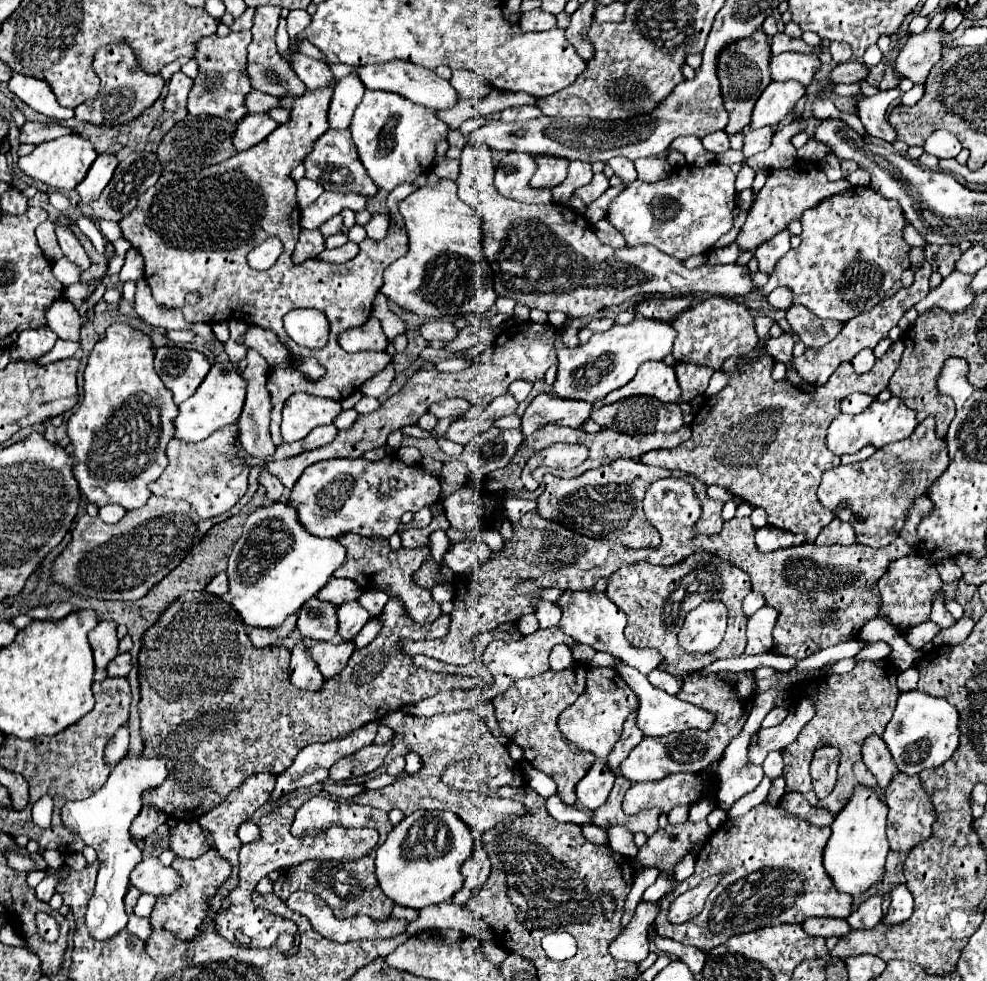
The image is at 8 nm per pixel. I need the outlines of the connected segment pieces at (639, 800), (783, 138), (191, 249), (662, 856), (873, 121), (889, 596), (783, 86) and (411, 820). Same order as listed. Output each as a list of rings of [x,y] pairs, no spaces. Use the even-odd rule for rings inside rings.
[[[669,775],[661,783],[631,785],[623,799],[623,811],[631,815],[659,807],[661,813],[669,813],[677,805],[691,805],[703,797],[715,797],[715,789],[707,785],[703,775]]]
[[[805,119],[793,121],[791,125],[787,125],[787,127],[781,129],[779,133],[775,133],[773,143],[771,143],[771,147],[769,147],[767,151],[749,157],[745,163],[747,163],[755,173],[759,173],[759,171],[763,171],[763,169],[789,167],[789,165],[795,161],[795,153],[797,153],[797,149],[795,149],[793,143],[791,143],[791,137],[793,137],[795,133],[805,131],[805,127],[807,127]]]
[[[333,85],[327,87],[327,91],[309,91],[295,99],[291,121],[287,125],[277,127],[263,139],[263,143],[241,151],[219,165],[211,165],[197,173],[163,173],[159,181],[141,195],[137,207],[119,221],[123,237],[145,257],[145,279],[151,285],[157,303],[165,307],[181,307],[187,323],[241,319],[249,325],[271,329],[295,357],[317,357],[319,363],[325,365],[327,375],[321,381],[307,381],[294,365],[289,364],[268,373],[267,389],[273,403],[271,437],[275,445],[283,443],[279,425],[281,409],[289,395],[303,391],[343,401],[359,391],[365,381],[381,373],[392,360],[386,351],[347,353],[337,343],[341,331],[365,323],[383,283],[385,267],[407,253],[407,231],[403,225],[395,225],[391,213],[385,239],[363,239],[357,257],[343,265],[325,261],[303,261],[295,265],[291,261],[301,231],[291,171],[305,161],[315,139],[329,129],[327,107],[331,91]],[[239,173],[243,173],[243,177],[239,177]],[[269,237],[285,241],[285,251],[269,271],[255,271],[247,265],[247,253]],[[193,289],[201,289],[203,297],[197,305],[189,307],[185,305],[185,295]],[[297,307],[311,307],[325,313],[331,331],[323,349],[297,347],[285,333],[283,315]]]
[[[707,821],[699,823],[683,823],[677,827],[665,827],[657,829],[655,835],[649,837],[649,841],[639,849],[637,859],[643,865],[657,867],[660,873],[674,877],[674,867],[681,860],[687,851],[703,841],[711,833],[711,827]]]
[[[904,78],[899,87],[895,89],[879,91],[875,97],[859,95],[855,99],[855,103],[859,105],[859,119],[863,121],[863,125],[865,125],[869,135],[873,135],[877,139],[883,139],[887,143],[895,143],[897,141],[897,131],[889,125],[889,121],[885,116],[885,109],[901,92],[903,94],[913,86],[914,83],[910,79]]]
[[[907,555],[889,565],[885,575],[879,579],[879,591],[881,591],[881,609],[879,613],[887,615],[893,627],[901,633],[907,635],[911,627],[923,623],[929,619],[931,613],[931,603],[935,595],[941,591],[943,581],[933,565],[929,565],[923,557],[919,555]]]
[[[773,81],[759,97],[753,119],[747,129],[759,129],[765,125],[777,125],[789,111],[793,111],[795,103],[805,95],[805,87],[797,81]]]
[[[415,811],[393,827],[385,843],[375,851],[377,879],[383,893],[397,905],[419,911],[449,901],[463,887],[463,875],[459,869],[463,861],[471,857],[473,835],[455,813]]]

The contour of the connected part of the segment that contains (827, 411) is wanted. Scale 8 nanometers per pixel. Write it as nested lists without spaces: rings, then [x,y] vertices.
[[[895,341],[889,351],[875,361],[875,367],[869,373],[857,375],[851,367],[851,363],[841,363],[835,373],[831,375],[829,383],[823,387],[817,387],[815,393],[801,391],[799,387],[791,385],[789,381],[773,381],[771,372],[774,361],[767,351],[753,363],[743,365],[739,373],[733,373],[729,383],[713,397],[707,397],[705,403],[701,405],[699,413],[695,415],[691,423],[691,439],[675,449],[657,449],[641,455],[639,459],[647,465],[657,465],[665,469],[679,469],[683,473],[695,475],[701,479],[705,485],[719,485],[733,493],[735,497],[741,497],[743,501],[751,503],[753,507],[763,507],[769,515],[769,525],[777,529],[785,529],[791,533],[805,533],[807,543],[815,543],[817,535],[821,533],[823,527],[835,519],[817,499],[817,487],[823,471],[827,467],[839,465],[839,457],[827,451],[825,437],[827,437],[827,427],[831,421],[841,413],[839,405],[851,393],[867,393],[877,397],[883,390],[887,389],[889,379],[899,367],[901,355],[903,355],[903,341]]]

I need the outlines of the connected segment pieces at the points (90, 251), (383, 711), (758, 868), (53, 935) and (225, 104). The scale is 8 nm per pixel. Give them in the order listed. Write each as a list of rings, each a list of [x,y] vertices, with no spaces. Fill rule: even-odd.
[[[73,225],[73,233],[79,237],[79,241],[81,241],[81,245],[83,245],[83,249],[87,251],[87,255],[91,257],[91,269],[89,271],[83,271],[83,283],[85,281],[91,281],[91,279],[97,279],[99,275],[103,277],[105,275],[105,271],[107,271],[107,259],[103,257],[103,255],[99,255],[97,251],[95,251],[95,247],[93,247],[93,243]]]
[[[193,591],[193,593],[187,593],[187,595],[181,595],[177,599],[177,603],[171,603],[171,607],[167,611],[163,611],[163,615],[159,617],[159,623],[155,623],[155,627],[151,627],[147,631],[147,635],[143,637],[143,647],[141,647],[141,653],[139,653],[139,679],[141,679],[141,701],[139,701],[139,713],[141,713],[141,733],[143,733],[143,743],[145,743],[145,753],[147,755],[161,755],[161,759],[165,759],[167,763],[167,769],[169,769],[169,777],[167,777],[167,789],[155,789],[155,791],[147,791],[147,795],[143,795],[143,803],[145,805],[153,805],[157,809],[161,809],[163,813],[167,813],[169,817],[173,819],[179,819],[179,821],[197,821],[201,815],[205,815],[207,811],[211,811],[213,807],[217,807],[233,789],[237,789],[247,777],[251,775],[257,775],[257,773],[273,773],[273,775],[279,775],[283,773],[287,767],[291,767],[291,763],[295,761],[297,753],[311,745],[311,743],[327,743],[327,741],[333,741],[333,739],[341,739],[341,737],[347,737],[351,731],[367,725],[369,721],[381,721],[387,713],[391,711],[397,711],[405,705],[411,705],[411,703],[417,703],[425,697],[433,697],[435,693],[439,691],[451,691],[451,689],[483,689],[485,687],[485,681],[481,677],[463,677],[463,675],[445,675],[445,673],[431,673],[427,669],[421,669],[421,667],[415,667],[413,665],[413,657],[407,655],[403,649],[399,649],[399,643],[401,641],[419,641],[419,639],[435,639],[435,637],[445,637],[447,631],[449,631],[449,623],[451,623],[451,617],[441,613],[441,617],[431,623],[431,625],[419,625],[415,623],[413,619],[407,619],[407,611],[403,611],[403,603],[399,603],[397,599],[391,599],[385,609],[383,609],[383,627],[381,631],[377,633],[375,641],[369,643],[367,647],[355,651],[347,663],[347,667],[325,681],[323,689],[317,691],[317,693],[311,693],[311,691],[303,691],[299,687],[295,687],[289,679],[289,657],[291,653],[283,647],[267,647],[267,649],[257,649],[253,647],[253,643],[249,641],[247,633],[245,633],[245,627],[243,623],[239,623],[239,617],[235,615],[235,611],[231,611],[231,607],[227,607],[227,603],[223,603],[221,597],[215,597],[215,595],[209,595],[205,591]]]
[[[769,803],[757,805],[749,813],[725,821],[697,855],[695,875],[691,877],[703,879],[727,871],[719,887],[711,891],[703,913],[683,925],[667,921],[667,909],[684,888],[684,882],[681,882],[669,896],[659,901],[659,913],[653,923],[655,931],[663,937],[711,951],[737,933],[779,923],[801,923],[803,919],[809,919],[805,913],[843,913],[839,919],[847,919],[851,915],[853,897],[839,895],[823,871],[821,853],[829,835],[831,827],[819,827],[797,819],[789,811]]]
[[[39,913],[36,915],[36,924],[40,935],[43,939],[50,943],[55,943],[55,939],[59,937],[59,925],[51,915],[47,913]]]
[[[237,31],[225,37],[209,35],[197,41],[195,59],[199,63],[199,75],[189,93],[187,109],[191,115],[217,115],[231,119],[233,123],[241,121],[247,115],[245,97],[249,95],[251,79],[247,73],[247,47],[251,43],[251,31]]]

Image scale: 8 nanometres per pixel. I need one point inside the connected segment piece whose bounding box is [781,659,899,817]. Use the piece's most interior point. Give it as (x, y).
(851, 707)

